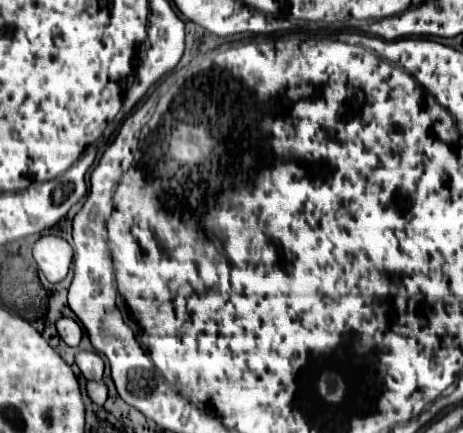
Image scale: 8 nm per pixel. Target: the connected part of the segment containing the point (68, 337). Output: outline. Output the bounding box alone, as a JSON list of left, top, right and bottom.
[57,318,83,346]

